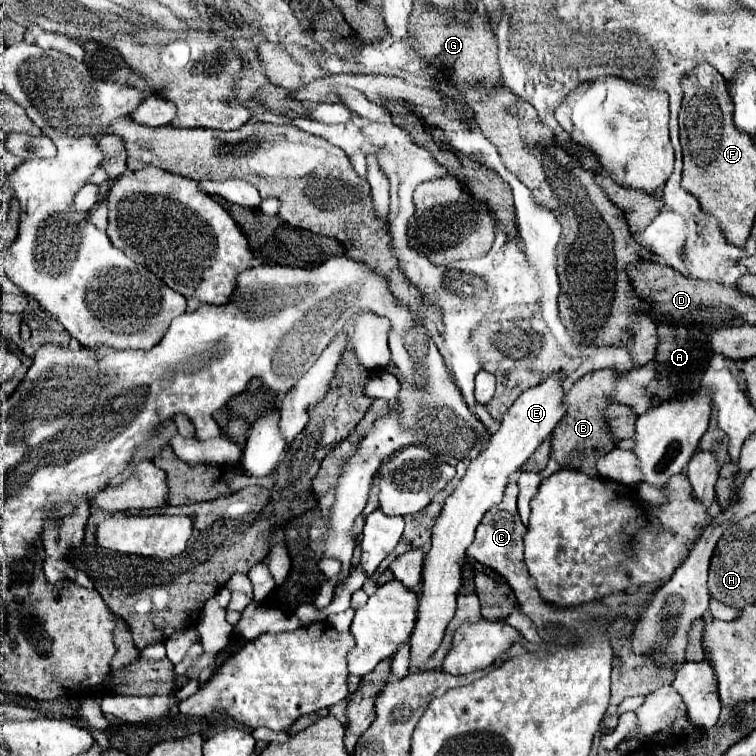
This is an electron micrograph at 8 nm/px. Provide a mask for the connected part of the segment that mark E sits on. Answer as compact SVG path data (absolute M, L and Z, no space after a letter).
M558 371L552 373L546 381L540 385L526 389L516 403L508 409L504 415L500 429L492 433L490 445L484 453L478 455L468 465L468 471L456 491L446 499L444 509L440 517L436 519L432 527L432 549L426 555L424 561L424 573L422 573L422 595L420 595L420 607L418 607L418 621L410 637L410 665L408 671L420 671L424 663L434 655L434 651L440 647L446 625L454 617L456 611L456 595L462 585L462 563L466 559L466 549L474 541L474 531L482 519L482 515L498 505L502 501L504 487L514 471L518 471L528 457L540 447L540 443L550 437L558 421L566 413L564 405L564 381L566 373Z

